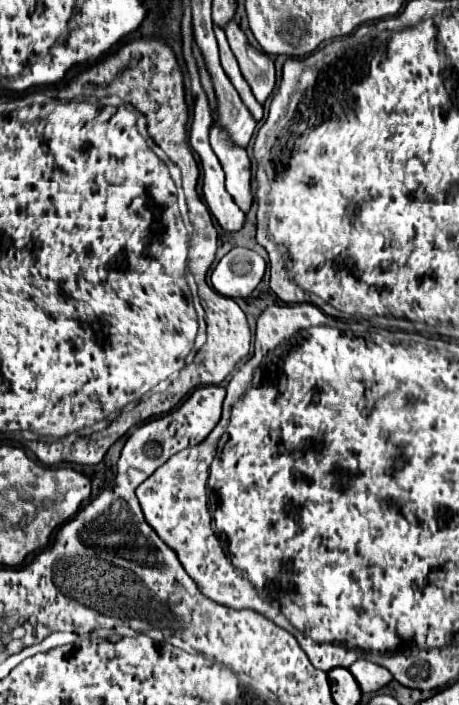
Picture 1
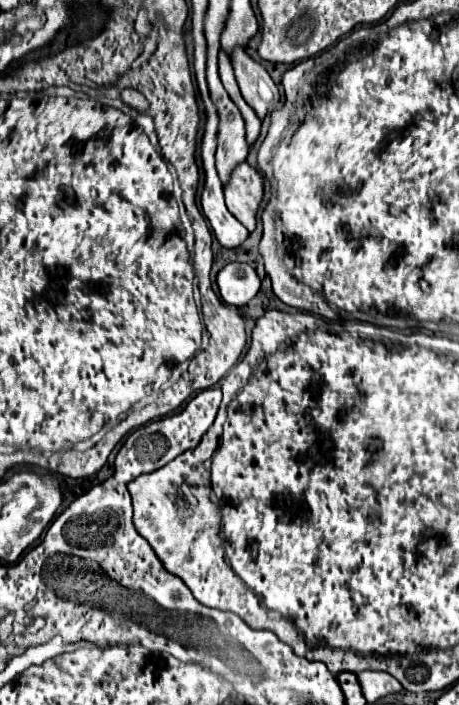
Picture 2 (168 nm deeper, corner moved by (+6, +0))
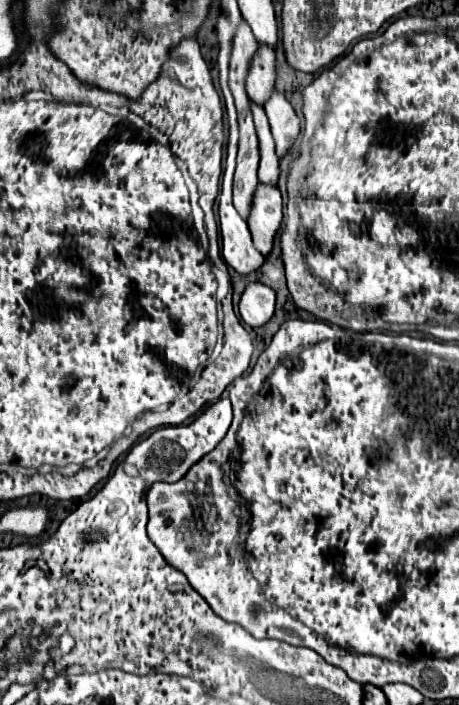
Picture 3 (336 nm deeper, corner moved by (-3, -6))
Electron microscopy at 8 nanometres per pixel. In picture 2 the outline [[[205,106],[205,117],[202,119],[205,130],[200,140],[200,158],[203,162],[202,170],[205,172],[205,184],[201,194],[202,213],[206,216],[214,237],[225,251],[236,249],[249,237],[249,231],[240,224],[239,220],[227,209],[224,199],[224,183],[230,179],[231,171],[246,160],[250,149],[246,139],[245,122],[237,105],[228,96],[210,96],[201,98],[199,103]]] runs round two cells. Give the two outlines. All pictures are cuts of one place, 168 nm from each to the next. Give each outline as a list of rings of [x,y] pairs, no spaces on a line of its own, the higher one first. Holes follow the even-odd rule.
[[[210,96],[218,113],[216,135],[216,169],[222,183],[230,179],[231,171],[246,160],[250,149],[245,122],[237,105],[228,96]]]
[[[201,98],[199,103],[203,102],[205,106],[205,117],[202,119],[205,125],[205,130],[200,140],[200,158],[203,162],[202,170],[205,172],[205,184],[203,184],[203,194],[201,194],[201,208],[202,213],[206,216],[210,228],[214,232],[214,237],[218,240],[219,244],[224,248],[225,251],[230,249],[236,249],[249,237],[249,231],[244,228],[243,224],[240,224],[239,220],[231,214],[231,211],[227,209],[226,202],[224,199],[224,183],[219,179],[219,175],[216,169],[216,135],[218,135],[218,113],[215,109],[214,101],[211,98]]]

